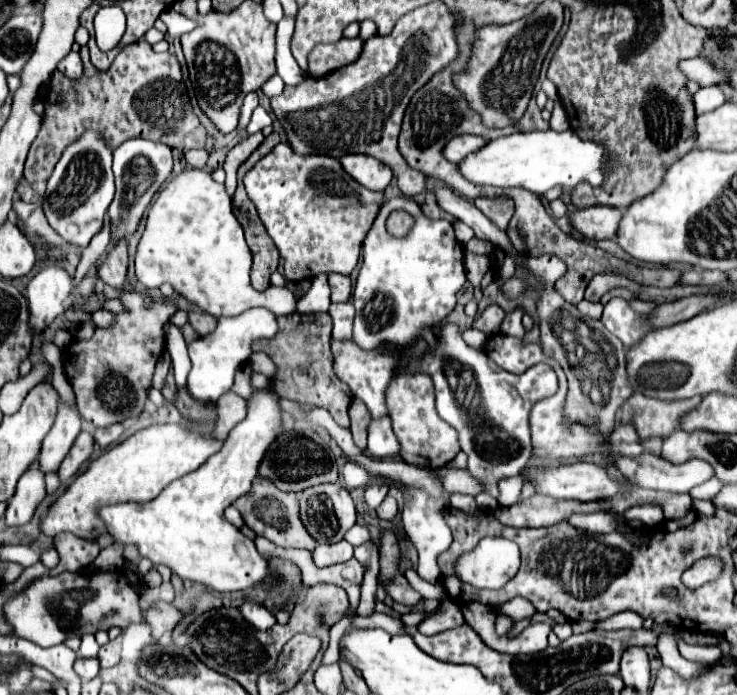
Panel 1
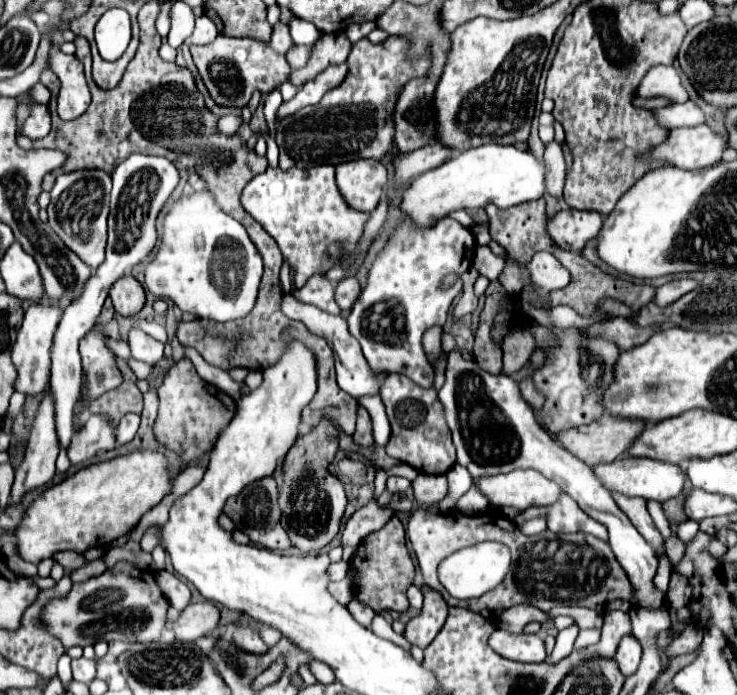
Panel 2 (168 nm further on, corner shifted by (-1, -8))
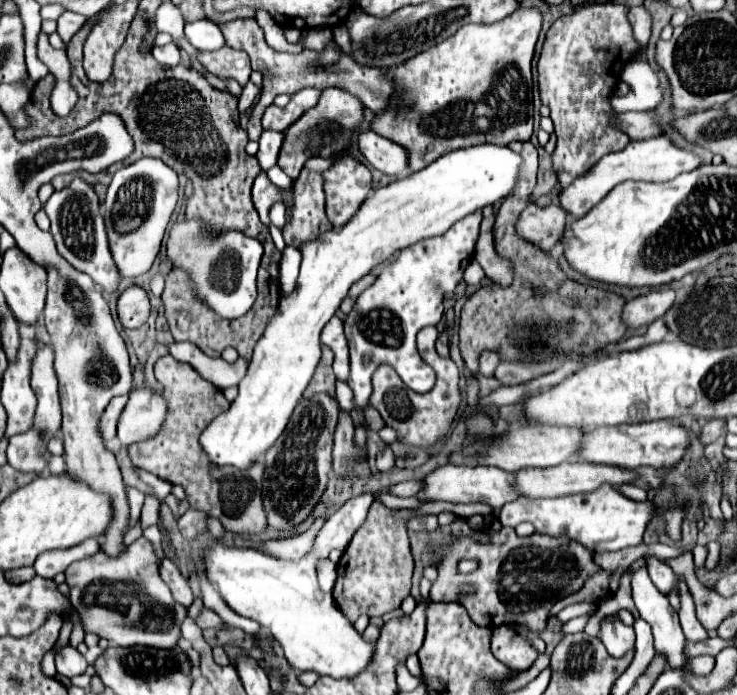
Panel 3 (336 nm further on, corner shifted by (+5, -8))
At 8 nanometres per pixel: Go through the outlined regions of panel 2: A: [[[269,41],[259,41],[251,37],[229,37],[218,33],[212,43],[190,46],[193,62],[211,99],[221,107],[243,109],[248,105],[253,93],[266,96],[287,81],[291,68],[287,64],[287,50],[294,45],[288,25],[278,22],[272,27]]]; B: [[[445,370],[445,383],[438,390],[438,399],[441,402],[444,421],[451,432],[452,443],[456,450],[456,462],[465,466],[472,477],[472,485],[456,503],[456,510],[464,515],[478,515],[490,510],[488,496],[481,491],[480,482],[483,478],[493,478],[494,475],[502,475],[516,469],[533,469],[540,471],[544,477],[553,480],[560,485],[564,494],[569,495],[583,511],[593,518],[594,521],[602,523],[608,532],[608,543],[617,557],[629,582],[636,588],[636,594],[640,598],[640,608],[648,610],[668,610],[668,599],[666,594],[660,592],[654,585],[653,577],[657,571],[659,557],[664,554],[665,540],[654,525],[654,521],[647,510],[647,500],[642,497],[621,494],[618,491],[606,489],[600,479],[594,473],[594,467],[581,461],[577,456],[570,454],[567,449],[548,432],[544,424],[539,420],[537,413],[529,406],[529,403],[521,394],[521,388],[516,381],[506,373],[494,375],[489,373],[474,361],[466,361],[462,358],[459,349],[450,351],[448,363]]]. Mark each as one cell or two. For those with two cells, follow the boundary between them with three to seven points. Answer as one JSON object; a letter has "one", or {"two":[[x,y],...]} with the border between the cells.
{"A":"one","B":{"two":[[610,490],[612,499],[618,508],[628,518],[634,528],[654,546],[660,555]]}}

